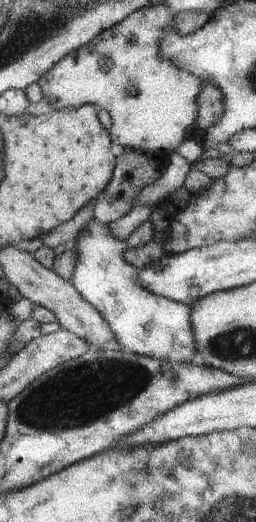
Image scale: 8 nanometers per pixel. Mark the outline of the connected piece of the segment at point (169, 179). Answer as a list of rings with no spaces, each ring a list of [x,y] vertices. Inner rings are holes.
[[[177,152],[168,155],[166,171],[152,185],[144,187],[138,197],[136,205],[156,205],[160,199],[171,197],[184,185],[184,181],[191,169],[191,164]]]

